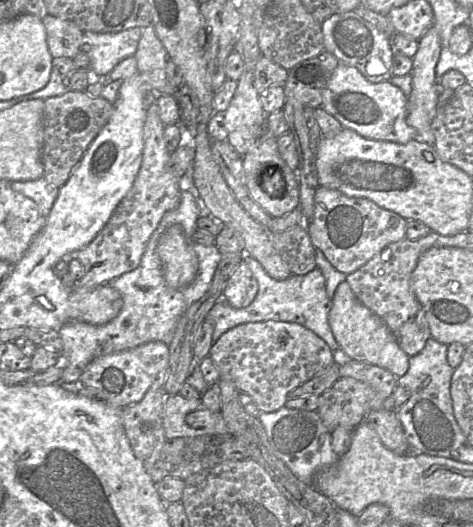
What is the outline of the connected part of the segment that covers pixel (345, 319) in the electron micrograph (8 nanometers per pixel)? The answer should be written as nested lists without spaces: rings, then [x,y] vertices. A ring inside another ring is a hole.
[[[346,280],[335,291],[329,325],[338,345],[352,360],[385,368],[397,377],[408,371],[410,356],[401,349],[384,321],[357,299]]]

